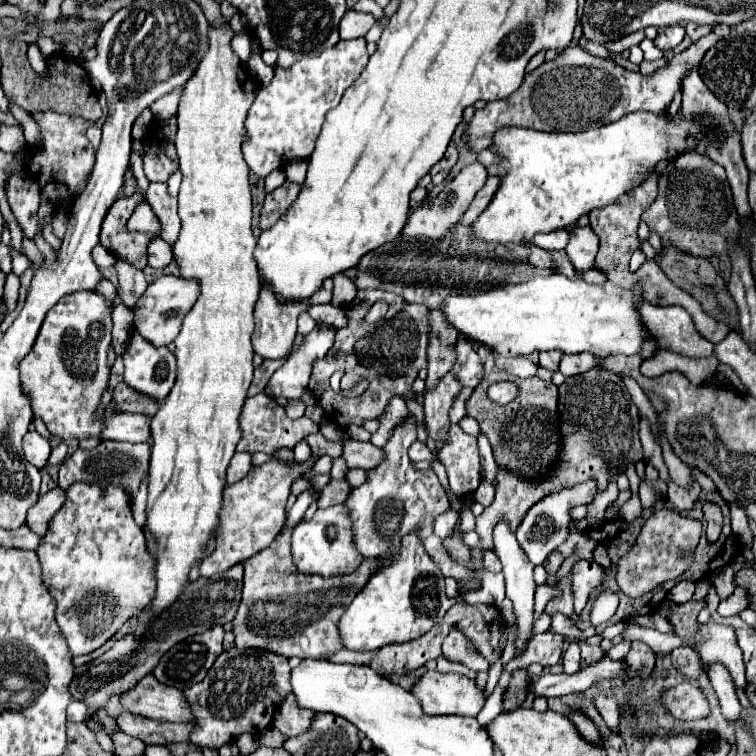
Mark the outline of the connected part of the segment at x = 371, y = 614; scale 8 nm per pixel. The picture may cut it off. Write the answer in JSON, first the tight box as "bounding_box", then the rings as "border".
{"bounding_box":[338,533,456,651],"border":[[[416,533],[404,537],[400,551],[386,553],[382,557],[388,565],[370,577],[366,587],[354,597],[346,613],[340,617],[338,633],[342,637],[342,645],[350,651],[374,651],[384,645],[418,639],[428,633],[456,603],[456,599],[446,597],[444,577],[424,553]]]}

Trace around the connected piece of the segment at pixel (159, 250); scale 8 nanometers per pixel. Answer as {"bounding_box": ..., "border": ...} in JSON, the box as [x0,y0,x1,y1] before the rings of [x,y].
{"bounding_box":[148,237,172,269],"border":[[[160,237],[152,239],[152,243],[148,245],[148,265],[154,269],[164,269],[170,261],[172,261],[172,247]]]}

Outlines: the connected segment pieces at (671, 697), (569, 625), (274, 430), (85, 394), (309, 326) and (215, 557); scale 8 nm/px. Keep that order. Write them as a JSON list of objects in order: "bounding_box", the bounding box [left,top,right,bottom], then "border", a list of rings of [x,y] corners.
[{"bounding_box":[664,683,710,721],"border":[[[682,683],[664,693],[664,703],[676,719],[694,721],[710,715],[710,705],[702,689],[694,683]]]},{"bounding_box":[550,614,596,642],"border":[[[556,614],[552,618],[550,631],[562,635],[569,642],[585,642],[596,638],[596,631],[593,626],[586,630],[579,630],[570,618],[563,614]]]},{"bounding_box":[238,393,318,453],"border":[[[260,393],[256,397],[248,397],[242,413],[240,413],[240,429],[242,429],[242,439],[238,443],[238,451],[262,451],[262,453],[274,453],[276,449],[294,449],[294,445],[302,439],[306,439],[312,433],[318,433],[318,425],[310,421],[308,417],[300,419],[290,419],[286,417],[286,411],[276,405],[274,399],[270,399],[266,393]]]},{"bounding_box":[20,291,112,439],"border":[[[76,291],[64,295],[46,315],[32,351],[20,363],[20,379],[30,393],[36,417],[42,417],[48,431],[62,439],[100,437],[104,419],[94,419],[94,411],[106,389],[110,369],[106,355],[110,349],[112,303],[96,291]]]},{"bounding_box":[297,312,316,335],"border":[[[302,312],[297,320],[297,332],[301,335],[307,335],[316,325],[316,321],[310,317],[308,312]]]},{"bounding_box":[200,455,316,577],"border":[[[312,455],[310,461],[298,463],[298,465],[292,465],[292,467],[284,465],[282,461],[268,461],[260,467],[250,469],[250,473],[242,481],[238,481],[238,483],[224,489],[224,507],[220,507],[220,535],[216,539],[216,551],[200,563],[200,577],[210,577],[214,573],[224,573],[226,569],[234,567],[234,563],[250,559],[252,555],[266,549],[276,539],[276,535],[280,533],[280,529],[284,525],[284,519],[286,519],[284,509],[286,509],[286,501],[288,501],[288,495],[290,495],[290,485],[292,485],[294,479],[300,479],[302,473],[308,471],[314,465],[314,461],[316,461],[314,455]]]}]

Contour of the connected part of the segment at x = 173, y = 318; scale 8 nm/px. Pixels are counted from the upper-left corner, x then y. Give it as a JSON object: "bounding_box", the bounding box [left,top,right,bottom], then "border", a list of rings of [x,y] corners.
{"bounding_box":[132,275,200,347],"border":[[[164,275],[160,279],[156,279],[154,283],[148,285],[146,293],[140,297],[140,303],[136,303],[136,307],[132,309],[136,333],[140,333],[144,339],[148,339],[148,343],[152,343],[154,347],[170,345],[180,331],[180,323],[182,323],[184,315],[196,303],[198,293],[200,293],[200,285],[196,281],[188,281],[188,279],[172,277],[172,275]]]}

